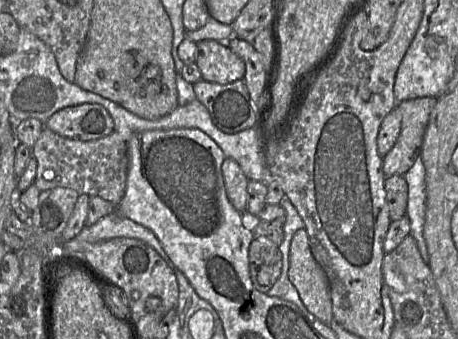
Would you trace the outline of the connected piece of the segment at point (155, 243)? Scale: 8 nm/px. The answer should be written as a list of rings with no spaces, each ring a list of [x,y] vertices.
[[[116,212],[105,216],[90,227],[84,227],[77,236],[78,239],[90,243],[97,243],[120,237],[134,238],[143,241],[152,247],[173,271],[178,271],[163,249],[158,238],[151,230]]]

